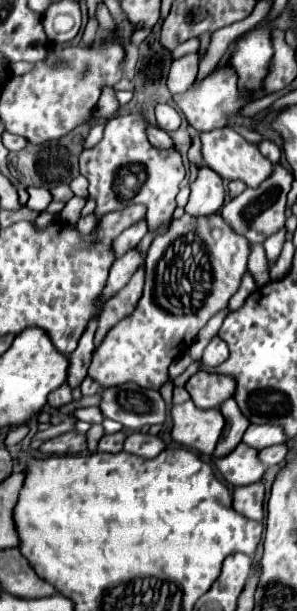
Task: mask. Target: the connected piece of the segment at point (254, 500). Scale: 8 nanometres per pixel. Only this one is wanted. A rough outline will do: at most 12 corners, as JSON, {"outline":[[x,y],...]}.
{"outline":[[261,481],[233,489],[237,513],[261,521],[265,487]]}

